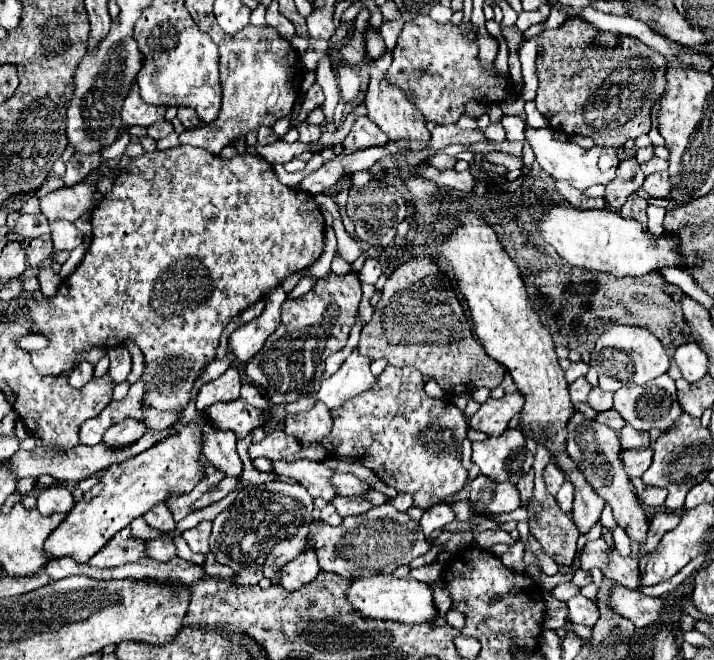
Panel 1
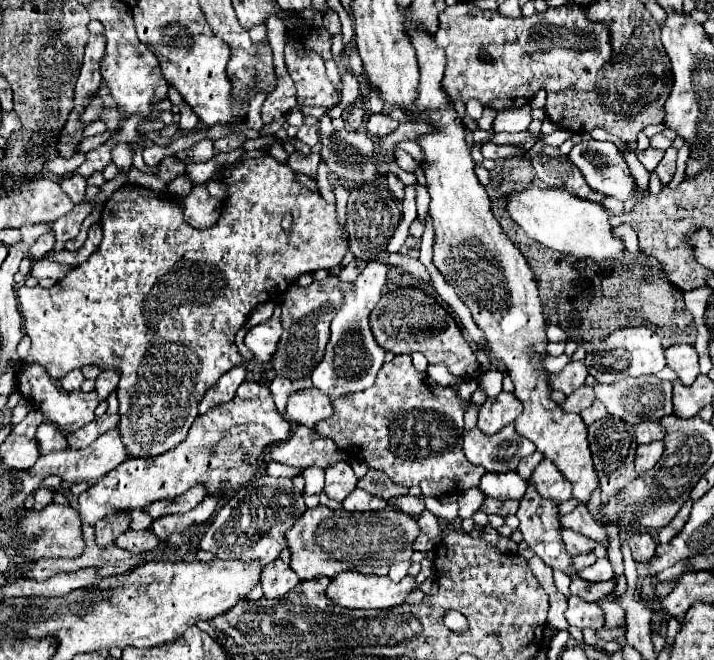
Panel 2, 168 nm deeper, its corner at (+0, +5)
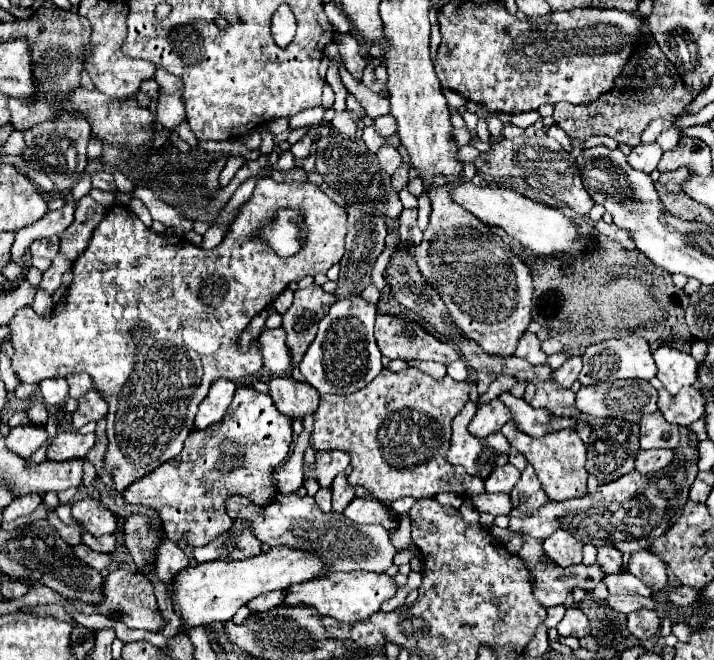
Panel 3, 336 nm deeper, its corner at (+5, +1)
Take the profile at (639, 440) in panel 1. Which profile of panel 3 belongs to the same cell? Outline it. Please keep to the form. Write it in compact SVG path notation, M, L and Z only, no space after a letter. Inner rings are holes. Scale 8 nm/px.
M661 412L645 414L639 420L641 426L641 448L677 448L679 444L679 426L663 418Z

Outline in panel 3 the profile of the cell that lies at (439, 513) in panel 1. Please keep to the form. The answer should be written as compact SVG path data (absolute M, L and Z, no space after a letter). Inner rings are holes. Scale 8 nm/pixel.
M487 494L487 496L477 496L477 498L471 498L471 502L477 506L479 512L489 512L489 514L493 514L493 516L499 516L499 514L509 516L509 512L511 512L509 494Z

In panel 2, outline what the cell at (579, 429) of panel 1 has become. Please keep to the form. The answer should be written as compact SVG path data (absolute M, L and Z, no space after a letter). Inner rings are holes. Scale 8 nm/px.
M644 530L630 532L628 542L630 542L630 548L632 548L632 554L634 554L636 562L648 562L654 556L656 540L650 532L644 532Z

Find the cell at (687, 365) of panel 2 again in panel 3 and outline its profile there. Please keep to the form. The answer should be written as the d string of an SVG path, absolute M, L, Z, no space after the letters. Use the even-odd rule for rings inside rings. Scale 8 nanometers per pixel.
M659 346L653 352L657 362L657 378L669 394L677 394L683 386L693 386L697 382L697 362L691 354L679 352L671 346Z

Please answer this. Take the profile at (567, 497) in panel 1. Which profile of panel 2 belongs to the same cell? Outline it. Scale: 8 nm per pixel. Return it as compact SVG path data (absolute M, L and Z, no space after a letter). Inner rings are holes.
M580 502L574 510L570 510L568 514L562 514L560 516L560 524L562 528L570 528L572 532L578 532L578 534L584 534L596 542L604 542L606 544L606 530L602 526L598 526L594 522L594 518L588 514L586 506Z

